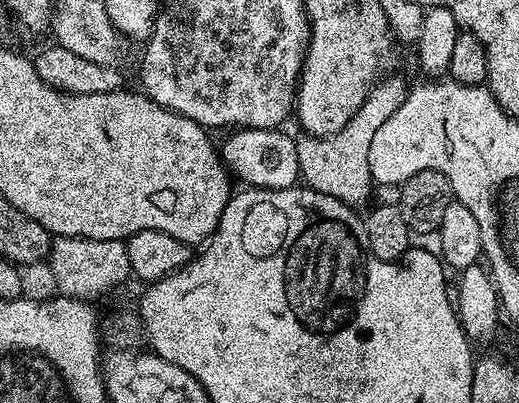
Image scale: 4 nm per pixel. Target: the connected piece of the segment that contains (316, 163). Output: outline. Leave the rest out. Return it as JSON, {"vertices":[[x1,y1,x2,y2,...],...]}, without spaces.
{"vertices":[[382,79,366,94,366,102,352,115,352,119,340,131,330,137,311,137,302,135,297,138,298,167,300,177,309,188,317,193,332,195,345,205,359,207,370,197,370,148,374,136,386,125,386,120,397,114,400,103,404,103,408,85,402,81]]}

